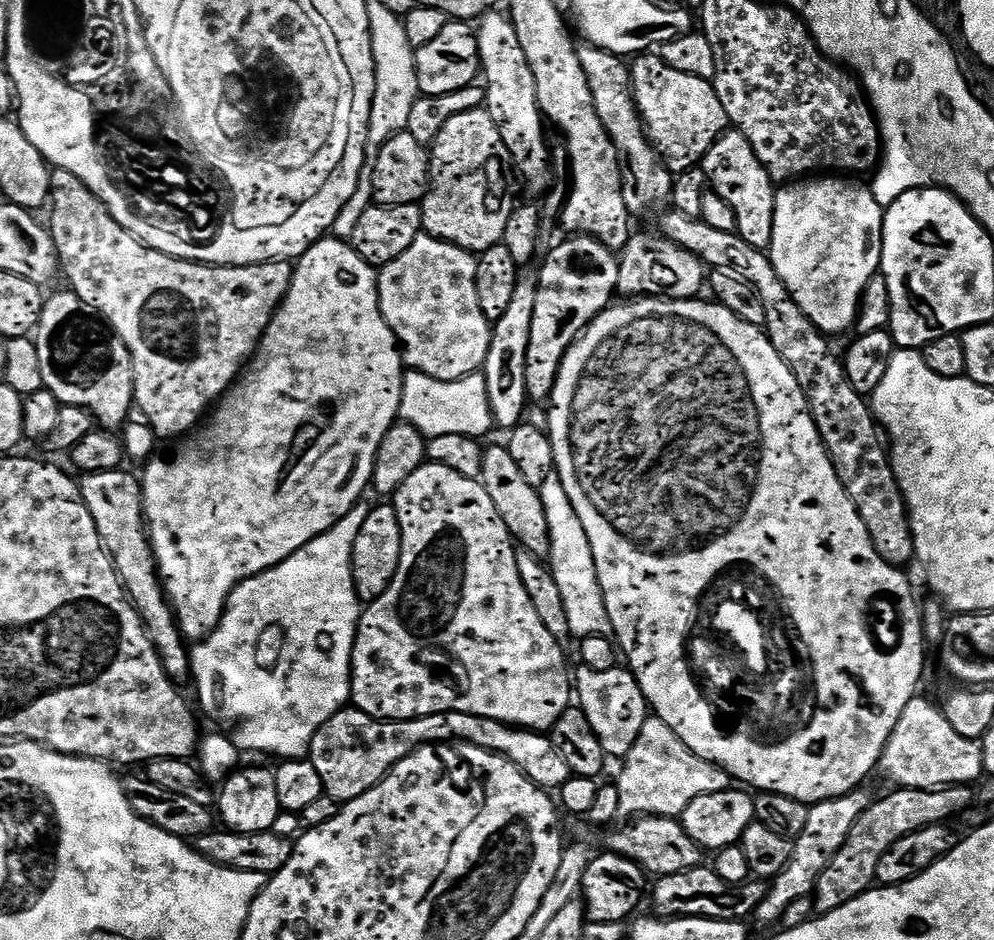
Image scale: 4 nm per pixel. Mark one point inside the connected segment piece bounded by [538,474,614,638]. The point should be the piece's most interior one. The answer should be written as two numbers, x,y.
572,562

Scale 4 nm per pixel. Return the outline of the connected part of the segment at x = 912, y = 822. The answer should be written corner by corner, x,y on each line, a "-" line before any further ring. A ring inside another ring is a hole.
952,784
949,788
897,787
892,791
896,792
881,800
880,797
873,799
862,818
854,822
842,850
838,850
830,866
822,870
822,878
818,878
814,893
817,913
838,910
873,887
877,883
878,862
882,862
882,854
886,854
898,838
906,838
906,834
914,834
931,824
951,821
951,816
959,817
973,807
973,789
966,784

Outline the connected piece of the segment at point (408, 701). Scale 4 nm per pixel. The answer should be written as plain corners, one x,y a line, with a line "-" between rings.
426,462
418,470
414,470
414,474
406,478
406,482
402,482
402,486
394,494
394,507
402,530
402,558
386,594
371,601
360,613
360,624
356,628
356,641
352,651
351,703
358,710
379,720
409,720
430,714
461,712
494,718
503,724
512,724
515,728
527,728
534,732
550,730
573,703
574,680
573,677
572,680
568,677
565,645
556,640
550,630
546,630
542,618
538,618
538,610
534,610
534,602
530,602
530,594
526,594
526,586
522,586
516,561
517,545
506,522
502,522
502,514
498,514
498,506
494,506
490,494
486,494
479,480
466,478
458,474
458,470
450,470
450,466

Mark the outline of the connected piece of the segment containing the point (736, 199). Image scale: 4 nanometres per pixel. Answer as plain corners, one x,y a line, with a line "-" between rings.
735,130
725,132
718,142
714,142
712,149
705,154
702,167
711,191
718,193
722,198
726,198
730,210
734,210
736,232
740,237
746,242
750,242
750,246
755,248
761,250
771,249
772,235
774,234
774,206
776,205
778,188
770,178
770,174
762,166
762,162
758,162
750,142
746,142
746,138
740,132

